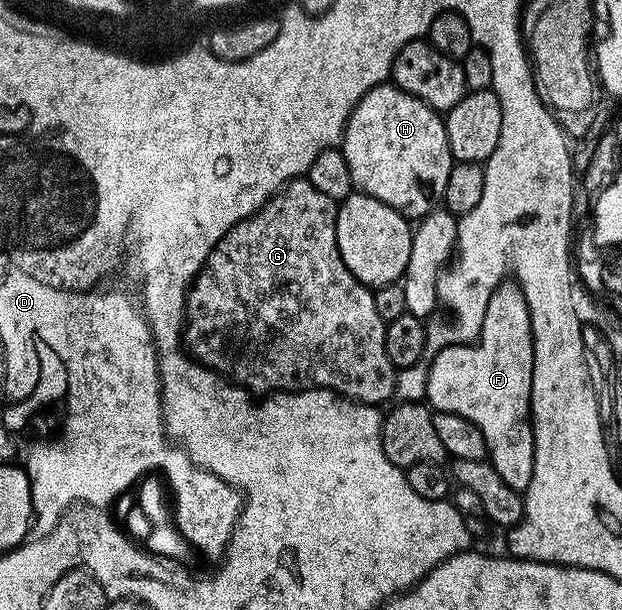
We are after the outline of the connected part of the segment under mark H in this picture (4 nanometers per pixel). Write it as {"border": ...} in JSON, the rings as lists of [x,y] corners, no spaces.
{"border":[[[386,81],[379,87],[373,87],[361,98],[359,105],[355,105],[339,149],[347,161],[347,169],[351,169],[354,188],[362,195],[383,201],[406,217],[424,217],[444,200],[447,177],[455,162],[447,141],[445,120],[423,101],[394,87],[392,82]]]}

